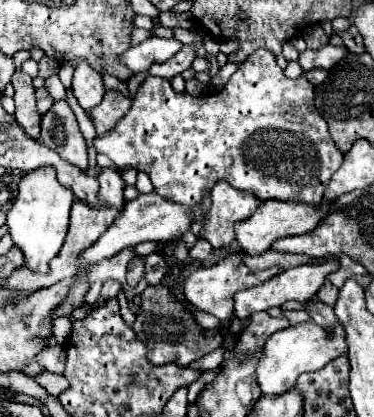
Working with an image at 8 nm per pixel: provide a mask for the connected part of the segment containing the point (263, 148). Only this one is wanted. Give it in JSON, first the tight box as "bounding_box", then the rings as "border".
{"bounding_box":[94,49,344,209],"border":[[[268,49],[254,51],[218,93],[192,97],[190,93],[174,93],[168,79],[146,77],[128,115],[116,123],[114,131],[96,137],[94,147],[98,153],[108,155],[120,169],[134,167],[148,173],[156,193],[188,209],[200,203],[202,193],[210,191],[216,181],[228,181],[240,191],[256,193],[262,201],[278,199],[318,205],[332,173],[342,165],[344,157],[332,143],[326,119],[314,107],[314,87],[306,77],[288,79]]]}

